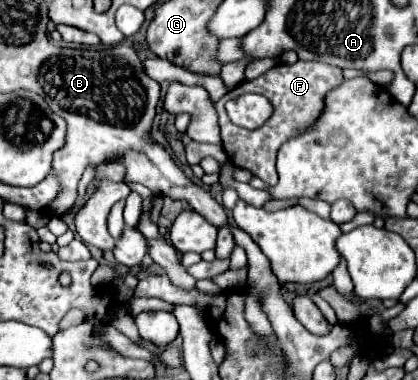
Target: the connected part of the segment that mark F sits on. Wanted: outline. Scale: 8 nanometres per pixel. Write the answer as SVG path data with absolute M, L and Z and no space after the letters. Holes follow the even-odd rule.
M297 61L295 65L277 65L271 71L267 71L265 75L261 75L253 81L243 81L235 89L231 89L217 103L223 149L229 157L229 161L235 167L249 169L255 177L263 179L265 183L275 185L277 183L275 157L277 157L279 147L285 141L289 141L291 137L297 137L299 133L305 133L307 129L311 129L317 123L317 119L323 113L325 95L329 91L333 91L335 87L339 87L341 83L343 83L343 71L339 67L323 65L323 63L315 63L315 61ZM243 93L261 93L261 95L267 95L269 101L273 103L275 113L271 115L271 119L263 127L247 131L247 129L237 127L229 121L229 117L225 113L225 101L235 99L235 95L243 95Z

